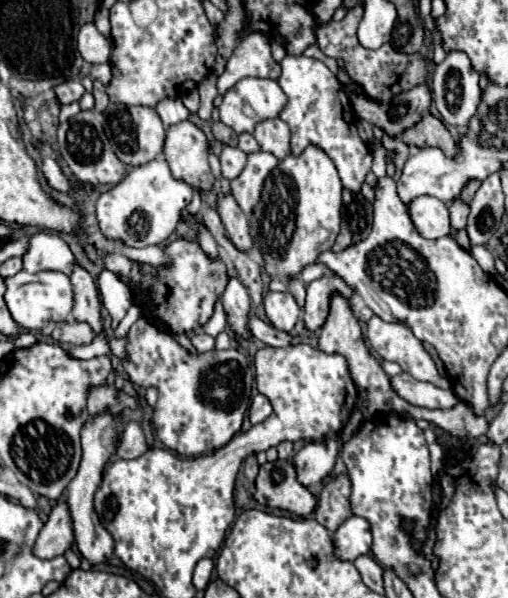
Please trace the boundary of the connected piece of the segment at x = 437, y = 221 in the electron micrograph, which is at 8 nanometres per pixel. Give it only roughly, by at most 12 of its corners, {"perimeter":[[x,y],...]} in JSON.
{"perimeter":[[435,197],[409,203],[415,229],[425,239],[451,233],[449,209]]}

